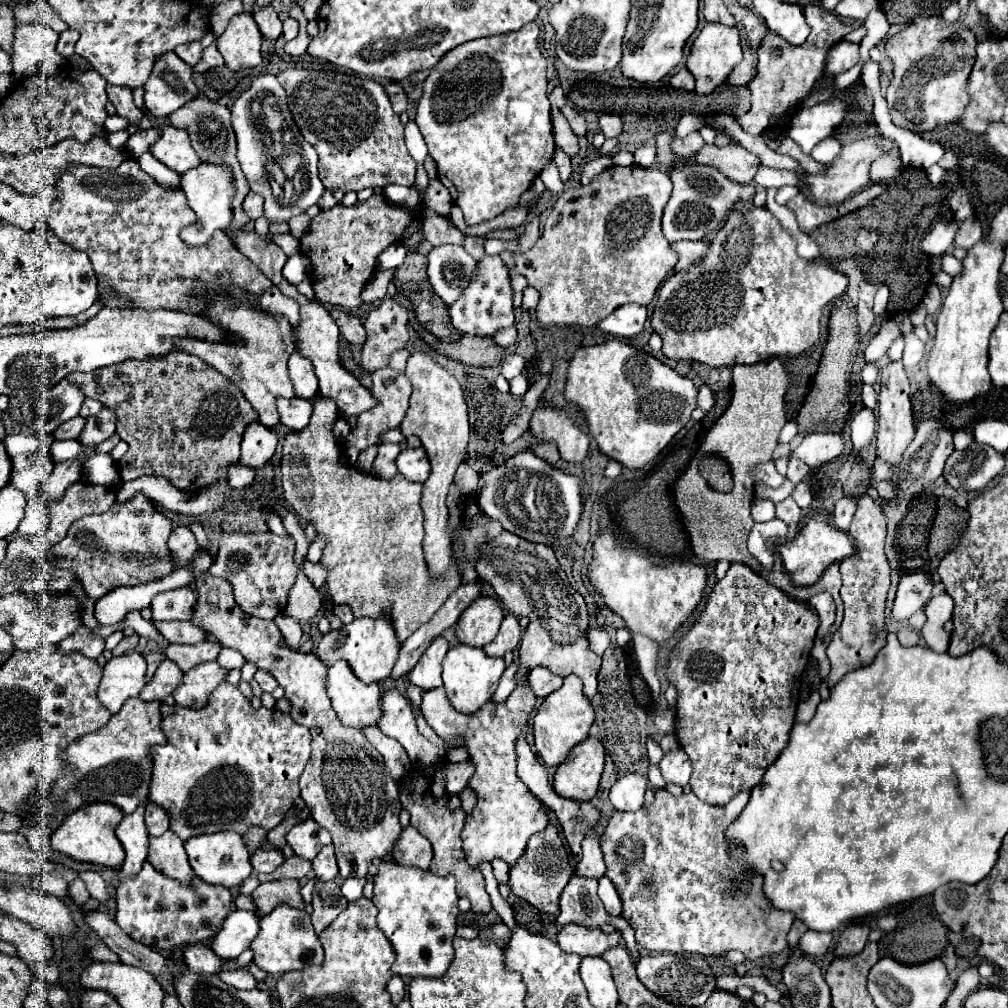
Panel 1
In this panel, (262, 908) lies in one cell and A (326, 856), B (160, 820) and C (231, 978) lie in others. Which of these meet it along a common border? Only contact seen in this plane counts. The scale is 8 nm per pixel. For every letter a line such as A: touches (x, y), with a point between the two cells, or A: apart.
A: apart
B: apart
C: apart

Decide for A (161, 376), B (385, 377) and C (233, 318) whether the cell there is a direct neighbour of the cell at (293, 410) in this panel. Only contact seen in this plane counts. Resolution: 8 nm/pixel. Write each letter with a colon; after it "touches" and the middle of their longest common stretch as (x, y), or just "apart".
A: apart
B: apart
C: touches (277, 408)

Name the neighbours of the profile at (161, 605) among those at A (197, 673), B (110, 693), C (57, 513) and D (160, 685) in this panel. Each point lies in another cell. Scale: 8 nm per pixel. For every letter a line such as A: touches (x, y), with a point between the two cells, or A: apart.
A: apart
B: apart
C: apart
D: apart

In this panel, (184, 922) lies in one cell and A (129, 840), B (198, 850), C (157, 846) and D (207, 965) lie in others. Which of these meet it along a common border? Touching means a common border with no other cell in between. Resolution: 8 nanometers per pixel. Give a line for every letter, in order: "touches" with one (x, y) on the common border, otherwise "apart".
A: touches (131, 875)
B: touches (211, 883)
C: touches (168, 877)
D: touches (192, 943)

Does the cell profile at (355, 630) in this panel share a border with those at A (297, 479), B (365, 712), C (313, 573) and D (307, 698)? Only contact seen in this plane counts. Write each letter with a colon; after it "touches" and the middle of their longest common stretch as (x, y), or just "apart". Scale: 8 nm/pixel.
A: touches (384, 618)
B: touches (352, 672)
C: apart
D: touches (319, 659)

